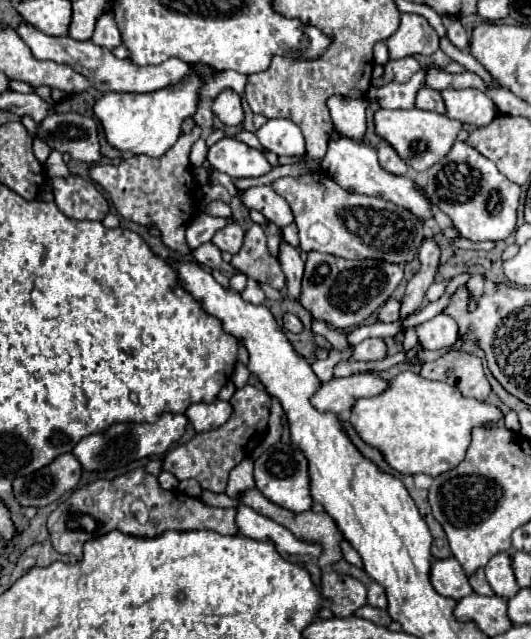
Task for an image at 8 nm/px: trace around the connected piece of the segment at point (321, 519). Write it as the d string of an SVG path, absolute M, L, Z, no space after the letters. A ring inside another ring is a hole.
M252 488L252 490L244 492L244 496L240 498L240 502L242 502L242 504L246 504L246 506L250 506L252 510L256 510L258 514L262 514L262 516L266 516L266 518L272 518L272 520L274 520L274 522L278 522L280 526L284 526L284 528L288 526L288 529L297 538L306 542L320 544L320 546L324 548L324 552L322 552L322 556L320 556L320 560L318 560L318 566L320 566L320 568L332 566L334 562L338 562L338 560L342 560L342 558L344 558L344 556L342 556L342 548L340 548L340 542L344 540L344 536L342 536L342 532L338 530L336 522L334 522L326 512L316 514L316 512L308 510L308 512L302 512L302 514L294 514L294 512L290 512L290 510L286 510L286 508L280 508L280 506L272 504L270 500L266 500L266 498L256 490L256 488Z

